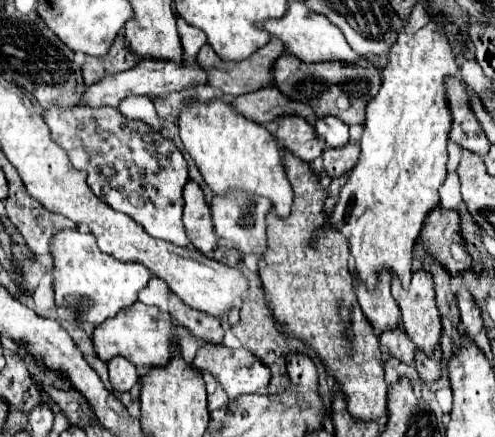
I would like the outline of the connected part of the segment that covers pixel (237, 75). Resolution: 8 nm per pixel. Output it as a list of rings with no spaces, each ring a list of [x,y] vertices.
[[[271,39],[265,47],[261,47],[259,51],[255,51],[249,59],[243,59],[243,61],[237,61],[237,63],[225,63],[217,57],[217,53],[209,47],[209,45],[203,45],[199,55],[197,55],[197,63],[207,71],[209,75],[209,85],[211,87],[217,87],[221,89],[225,95],[243,95],[243,93],[251,93],[251,91],[257,91],[257,89],[263,89],[263,87],[269,87],[273,83],[273,65],[275,61],[285,53],[285,45],[279,41],[279,39]]]

